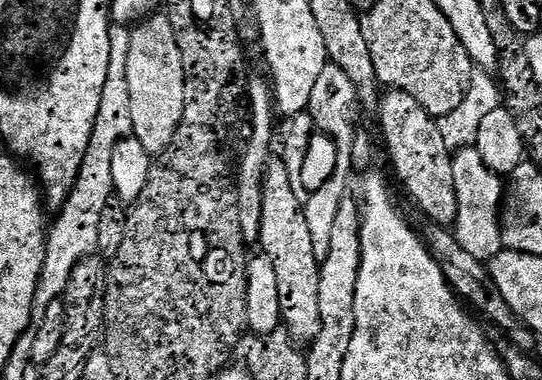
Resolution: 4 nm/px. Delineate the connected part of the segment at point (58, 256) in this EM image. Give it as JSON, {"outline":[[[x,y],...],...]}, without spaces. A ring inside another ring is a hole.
{"outline":[[[113,24],[109,32],[110,58],[106,69],[106,80],[101,92],[101,104],[98,108],[94,130],[91,135],[95,142],[89,142],[82,164],[75,176],[74,186],[67,194],[63,205],[58,209],[55,222],[51,226],[49,236],[46,235],[46,256],[40,263],[38,282],[32,289],[32,305],[36,309],[44,309],[58,301],[68,287],[69,276],[73,268],[83,258],[94,255],[99,248],[97,225],[101,220],[101,212],[112,203],[114,197],[112,154],[114,144],[109,136],[109,111],[126,114],[129,110],[128,77],[125,76],[125,63],[128,59],[128,44],[131,39],[128,27]]]}

